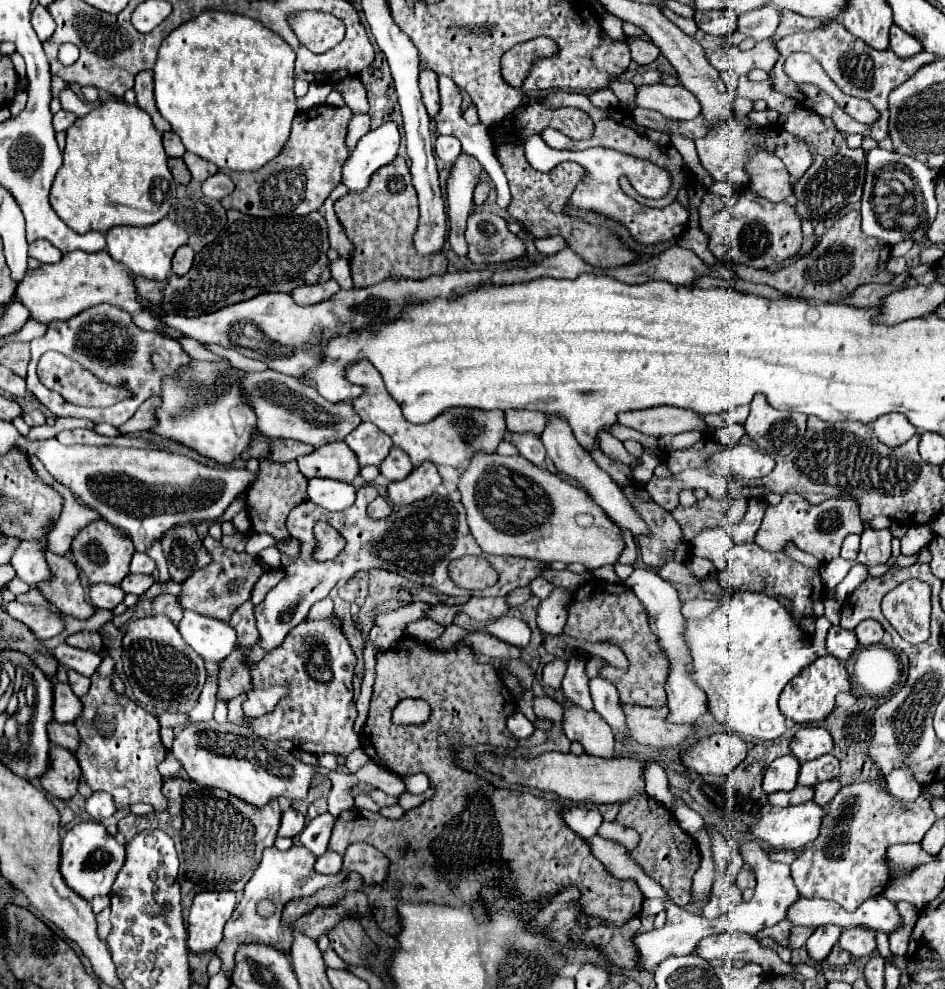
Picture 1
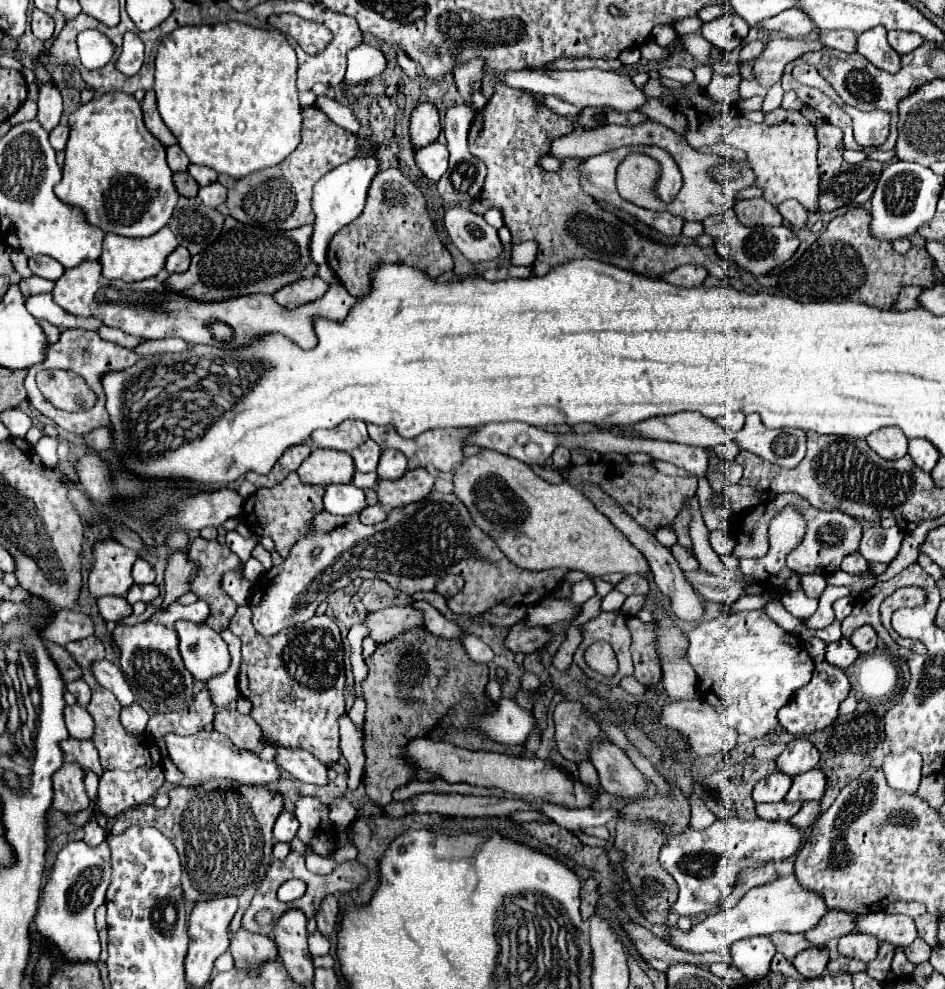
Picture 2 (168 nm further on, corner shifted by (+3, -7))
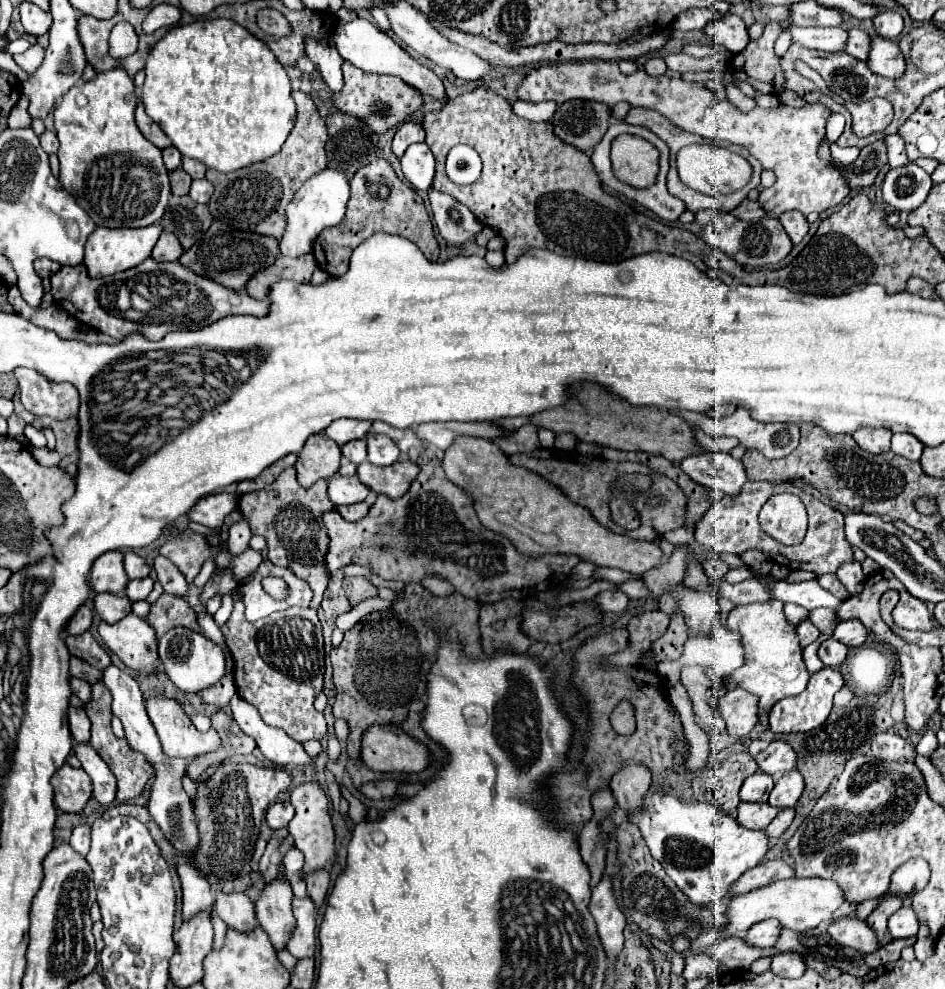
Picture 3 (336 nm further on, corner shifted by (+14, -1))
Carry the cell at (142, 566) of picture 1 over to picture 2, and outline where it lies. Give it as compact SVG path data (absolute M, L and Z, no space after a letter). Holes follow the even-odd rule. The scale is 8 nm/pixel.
M136 559L134 567L132 567L132 577L134 577L134 583L138 583L138 585L154 583L154 569L152 569L152 565L148 561Z

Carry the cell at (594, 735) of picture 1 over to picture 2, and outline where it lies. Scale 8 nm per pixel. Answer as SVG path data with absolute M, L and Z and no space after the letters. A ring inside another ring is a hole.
M596 743L590 749L590 761L598 771L600 785L606 793L636 797L646 791L648 781L632 765L626 753L614 743Z

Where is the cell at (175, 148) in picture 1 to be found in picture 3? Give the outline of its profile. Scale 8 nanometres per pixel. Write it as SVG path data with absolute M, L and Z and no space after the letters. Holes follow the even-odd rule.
M167 147L167 149L163 149L163 161L165 161L165 167L169 171L173 171L181 165L181 153L175 147Z

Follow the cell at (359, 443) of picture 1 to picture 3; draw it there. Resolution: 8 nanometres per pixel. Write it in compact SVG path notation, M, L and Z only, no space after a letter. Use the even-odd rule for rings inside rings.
M355 439L355 441L349 441L349 443L341 445L341 453L343 453L345 459L349 459L355 465L367 461L367 445L365 445L365 439Z

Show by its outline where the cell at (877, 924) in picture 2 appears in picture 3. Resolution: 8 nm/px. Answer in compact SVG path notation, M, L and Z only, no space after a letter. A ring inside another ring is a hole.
M901 907L889 919L889 933L893 935L893 939L913 937L913 935L917 935L917 927L919 927L919 919L917 919L913 907Z

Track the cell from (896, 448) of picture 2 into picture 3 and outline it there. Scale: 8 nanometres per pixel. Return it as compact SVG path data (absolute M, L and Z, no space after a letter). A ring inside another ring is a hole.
M861 427L853 433L853 439L869 453L887 453L891 447L891 431L889 429L873 429Z

